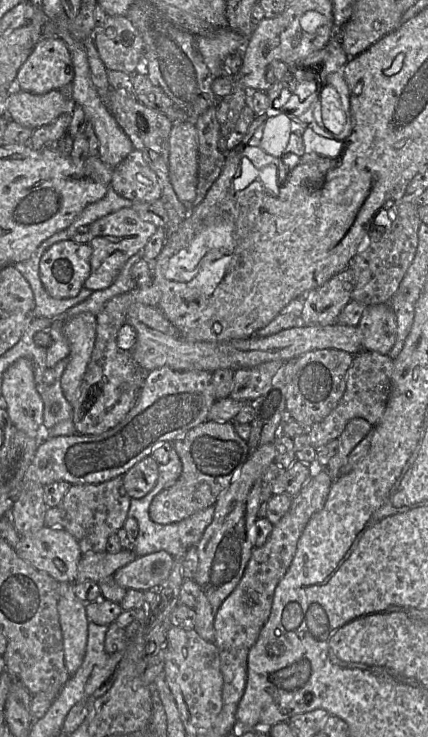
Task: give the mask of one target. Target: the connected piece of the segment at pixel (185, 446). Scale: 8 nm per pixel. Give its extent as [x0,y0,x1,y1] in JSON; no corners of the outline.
[149,421,250,524]

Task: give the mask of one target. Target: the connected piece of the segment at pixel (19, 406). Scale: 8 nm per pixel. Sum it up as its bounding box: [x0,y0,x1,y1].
[1,359,44,438]

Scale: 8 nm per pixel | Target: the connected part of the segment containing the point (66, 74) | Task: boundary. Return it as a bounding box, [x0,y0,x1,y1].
[15,37,74,95]

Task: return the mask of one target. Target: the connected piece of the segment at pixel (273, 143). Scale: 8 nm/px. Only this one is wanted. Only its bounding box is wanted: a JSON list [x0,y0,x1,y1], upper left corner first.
[258,113,291,157]

